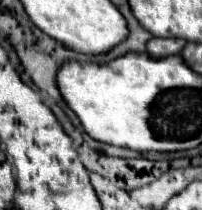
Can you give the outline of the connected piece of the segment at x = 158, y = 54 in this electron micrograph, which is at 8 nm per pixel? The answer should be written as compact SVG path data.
M151 38L147 42L147 52L153 58L163 58L163 56L171 56L171 54L179 54L185 46L185 40L181 38Z

